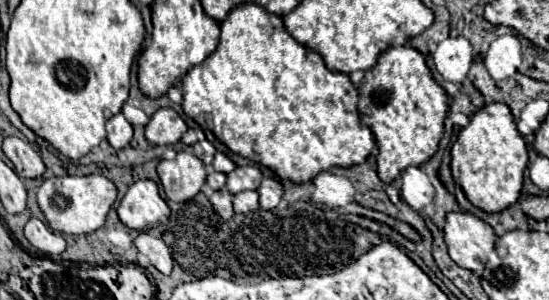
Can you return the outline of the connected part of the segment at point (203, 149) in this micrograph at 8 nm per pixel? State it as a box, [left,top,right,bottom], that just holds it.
[194,140,216,168]

